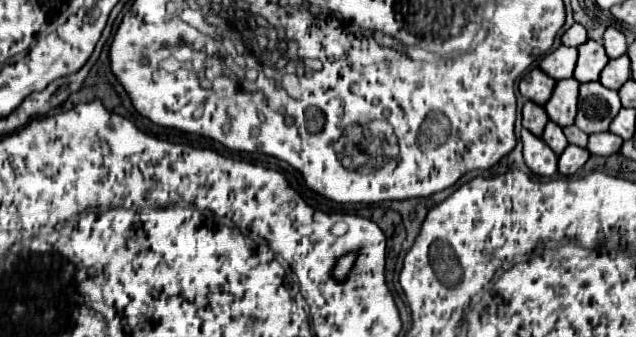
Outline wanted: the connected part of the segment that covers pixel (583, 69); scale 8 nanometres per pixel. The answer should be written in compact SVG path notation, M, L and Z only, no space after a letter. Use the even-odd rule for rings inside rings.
M587 39L583 45L579 45L579 59L575 67L575 79L579 83L589 83L589 81L599 81L599 73L607 65L609 57L603 49L601 43Z

